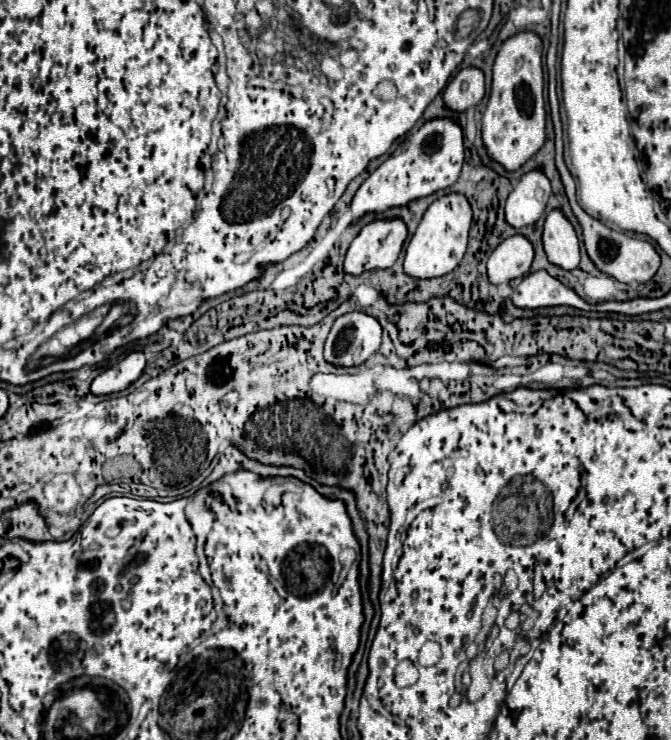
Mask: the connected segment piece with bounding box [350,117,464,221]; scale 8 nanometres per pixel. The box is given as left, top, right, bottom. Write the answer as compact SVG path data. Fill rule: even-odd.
M450 117L430 119L416 133L408 137L408 143L400 143L390 157L362 183L352 199L354 221L364 213L386 211L388 207L406 205L412 199L428 197L434 191L446 189L456 183L464 163L464 135L458 121Z

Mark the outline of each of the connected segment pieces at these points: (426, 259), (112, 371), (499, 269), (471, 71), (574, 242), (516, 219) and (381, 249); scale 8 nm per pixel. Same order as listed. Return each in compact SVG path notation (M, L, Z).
M448 193L438 197L424 213L414 237L410 239L410 245L406 249L404 259L404 271L418 279L428 277L440 277L456 269L460 259L464 257L466 245L468 245L468 231L472 227L472 207L462 193Z
M132 351L126 359L120 363L112 365L110 369L102 371L94 381L92 381L92 393L94 395L106 395L106 393L116 393L126 389L132 381L136 381L142 375L146 357L142 351Z
M516 233L504 239L488 259L490 283L498 285L502 281L524 277L532 265L532 259L534 259L534 247L524 235Z
M464 67L444 89L444 101L454 111L466 111L484 97L484 73L478 67Z
M552 209L544 223L544 251L550 263L562 269L576 269L580 263L580 241L574 225L562 209Z
M542 169L524 173L506 199L506 221L516 229L536 223L546 209L550 193L550 179L544 175Z
M400 217L370 221L360 229L356 239L352 241L346 253L344 271L358 275L374 267L392 267L404 247L406 237L408 227Z

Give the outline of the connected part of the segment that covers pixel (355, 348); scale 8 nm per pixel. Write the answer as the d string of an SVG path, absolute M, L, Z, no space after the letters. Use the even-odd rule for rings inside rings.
M362 311L344 313L330 329L324 347L324 359L338 367L360 365L378 351L380 339L382 325L376 321L376 317Z

